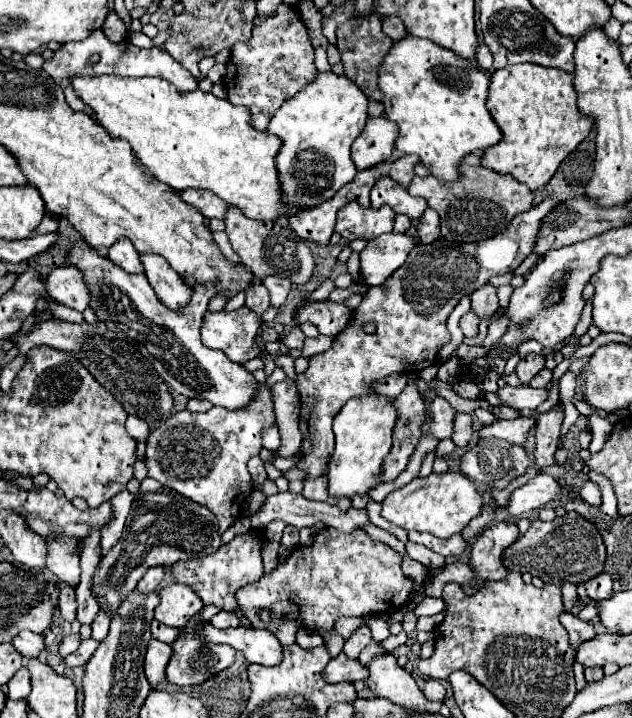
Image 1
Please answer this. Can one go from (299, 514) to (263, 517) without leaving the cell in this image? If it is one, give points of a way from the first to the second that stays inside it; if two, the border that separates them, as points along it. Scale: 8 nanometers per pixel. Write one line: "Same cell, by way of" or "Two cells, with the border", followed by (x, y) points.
Same cell, by way of (297, 510)

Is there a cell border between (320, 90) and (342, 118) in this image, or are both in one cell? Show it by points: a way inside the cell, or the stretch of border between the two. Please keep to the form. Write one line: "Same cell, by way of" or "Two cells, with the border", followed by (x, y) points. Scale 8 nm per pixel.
Same cell, by way of (333, 103)

